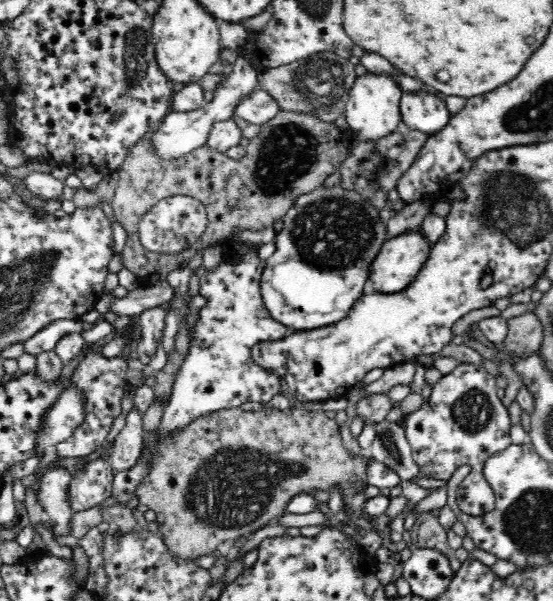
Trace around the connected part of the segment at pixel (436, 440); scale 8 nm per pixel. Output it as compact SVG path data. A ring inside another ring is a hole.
M458 362L458 365L446 376L441 377L432 388L432 393L424 400L420 409L406 413L400 421L406 437L412 447L412 456L418 463L420 477L430 477L438 480L448 480L454 471L461 466L468 465L471 471L462 480L456 490L456 502L462 512L472 516L482 516L495 508L495 494L483 475L486 459L494 452L508 448L512 444L510 430L510 416L508 409L496 395L496 377L484 366Z

